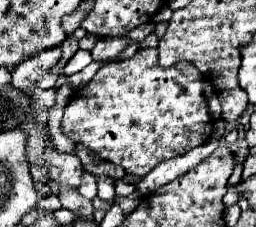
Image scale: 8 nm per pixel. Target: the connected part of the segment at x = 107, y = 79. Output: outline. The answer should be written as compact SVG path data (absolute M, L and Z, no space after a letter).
M140 48L130 60L104 64L94 74L94 78L72 96L64 110L60 128L70 140L96 152L102 160L122 166L128 174L134 176L146 176L160 162L180 156L186 150L208 142L214 130L204 98L204 76L186 62L178 62L170 68L158 66L156 48Z

